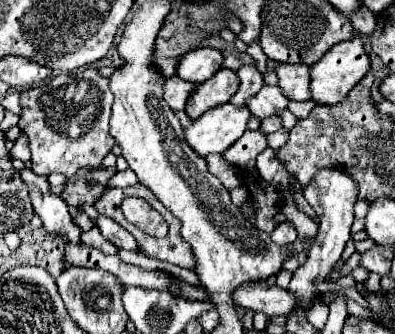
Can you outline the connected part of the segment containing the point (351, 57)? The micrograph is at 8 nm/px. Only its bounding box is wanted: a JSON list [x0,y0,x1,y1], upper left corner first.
[311,37,371,105]

